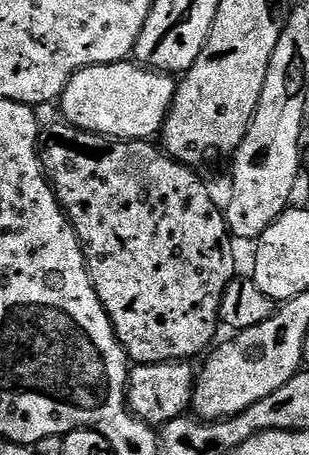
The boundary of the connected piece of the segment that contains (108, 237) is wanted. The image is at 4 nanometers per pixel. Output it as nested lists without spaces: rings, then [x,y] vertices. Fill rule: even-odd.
[[[59,121],[55,126],[42,132],[39,161],[43,164],[43,170],[51,186],[55,189],[55,195],[59,198],[59,206],[67,214],[67,219],[71,222],[72,229],[75,230],[75,236],[79,239],[83,250],[83,260],[87,263],[87,272],[93,289],[113,325],[115,335],[119,338],[119,344],[127,353],[128,360],[135,365],[177,363],[194,360],[194,355],[201,354],[200,356],[202,356],[216,342],[215,330],[220,330],[221,327],[219,310],[223,294],[231,284],[231,280],[236,278],[237,271],[235,271],[235,251],[231,248],[233,236],[227,230],[226,214],[221,210],[220,204],[219,207],[215,204],[210,189],[203,184],[202,177],[198,175],[200,172],[184,163],[178,163],[176,159],[160,150],[154,142],[138,139],[109,139],[106,135],[94,135],[91,131],[73,127],[66,121]]]

